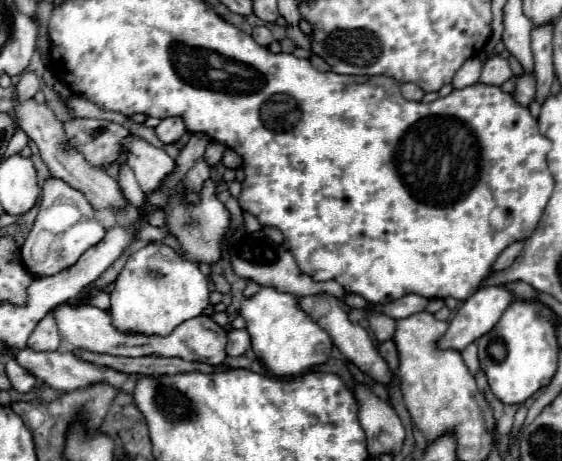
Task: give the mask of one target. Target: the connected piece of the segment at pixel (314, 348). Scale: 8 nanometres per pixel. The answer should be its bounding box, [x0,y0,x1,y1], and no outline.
[239,288,333,378]

